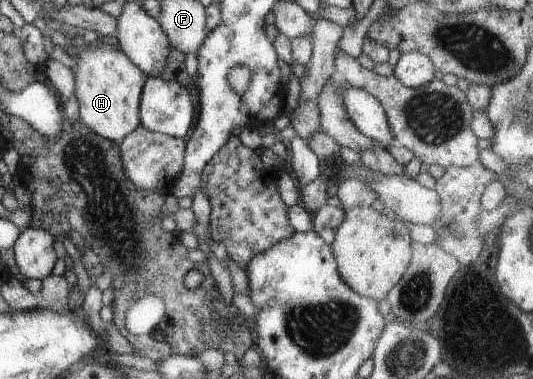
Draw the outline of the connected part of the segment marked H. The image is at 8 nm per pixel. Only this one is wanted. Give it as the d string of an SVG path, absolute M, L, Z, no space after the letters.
M102 39L82 46L75 59L78 60L77 64L71 70L75 75L75 94L81 120L96 135L121 142L127 133L140 126L139 101L147 75L120 48L107 44Z

